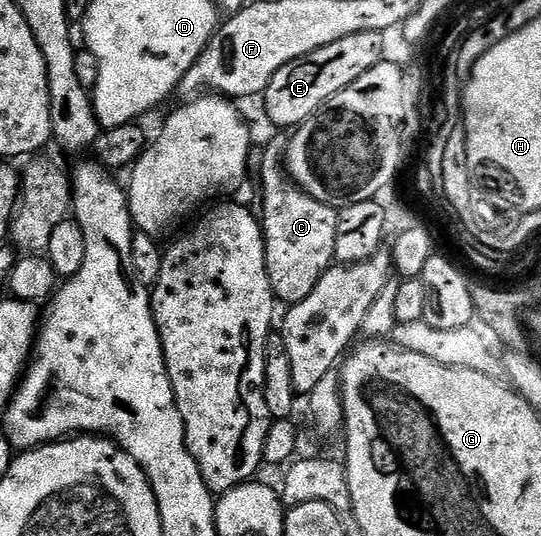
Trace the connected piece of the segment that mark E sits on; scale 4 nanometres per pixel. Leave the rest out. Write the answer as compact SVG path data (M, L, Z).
M361 32L357 36L345 36L345 40L337 40L333 44L325 44L325 48L317 48L309 52L301 60L293 60L273 76L267 86L266 94L262 95L261 103L267 109L267 118L275 126L291 126L297 128L317 108L321 108L337 92L349 88L357 76L369 72L381 61L379 54L383 46L379 43L379 34Z

